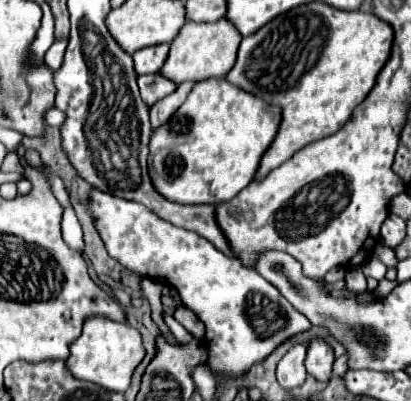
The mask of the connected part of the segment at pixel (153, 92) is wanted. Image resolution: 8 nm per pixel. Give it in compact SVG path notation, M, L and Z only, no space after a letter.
M162 74L138 76L138 86L140 86L140 96L142 96L142 100L144 100L148 106L152 106L154 102L158 102L158 100L162 100L164 96L172 94L172 92L178 88L176 82L164 78Z

